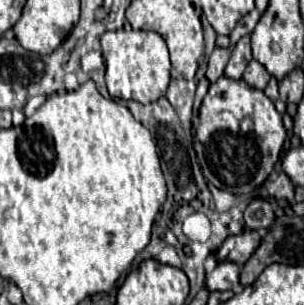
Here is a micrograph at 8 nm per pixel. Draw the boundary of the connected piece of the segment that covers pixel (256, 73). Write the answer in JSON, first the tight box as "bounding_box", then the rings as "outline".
{"bounding_box":[243,60,269,90],"outline":[[[251,60],[247,64],[247,70],[243,74],[243,80],[251,86],[251,88],[257,88],[257,90],[265,90],[267,82],[269,82],[269,72],[257,62],[257,60]]]}

